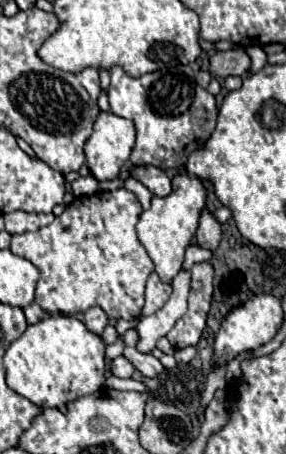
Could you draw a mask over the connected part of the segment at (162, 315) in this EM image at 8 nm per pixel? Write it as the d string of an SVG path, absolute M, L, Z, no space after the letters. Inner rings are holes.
M179 271L177 277L171 281L173 293L167 305L163 305L163 309L159 309L157 313L139 319L135 327L135 331L139 333L139 341L135 345L137 351L151 353L155 349L155 343L171 331L171 327L179 317L183 317L183 313L187 311L189 281L191 281L191 275L187 271Z

